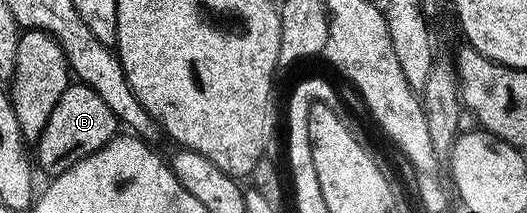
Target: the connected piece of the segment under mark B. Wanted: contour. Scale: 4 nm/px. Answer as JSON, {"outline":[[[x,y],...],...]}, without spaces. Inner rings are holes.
{"outline":[[[72,82],[58,98],[57,105],[46,120],[45,128],[34,141],[35,163],[38,168],[40,163],[45,177],[61,176],[67,168],[82,162],[82,158],[102,150],[102,146],[106,146],[106,142],[110,142],[117,132],[118,121],[110,106],[106,106],[106,102],[102,102],[102,98],[94,94],[94,90],[82,83]]]}

